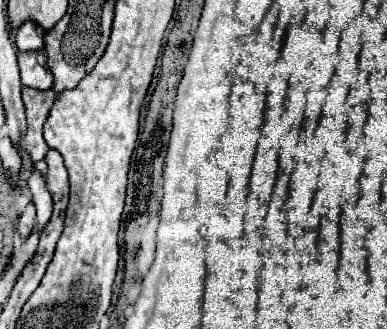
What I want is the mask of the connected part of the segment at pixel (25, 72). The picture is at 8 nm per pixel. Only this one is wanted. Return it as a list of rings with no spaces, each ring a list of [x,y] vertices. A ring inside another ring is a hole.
[[[36,51],[18,53],[18,67],[20,67],[20,79],[26,87],[40,91],[52,89],[52,73],[48,65],[38,59]]]

